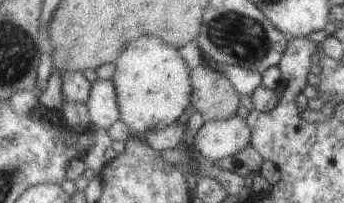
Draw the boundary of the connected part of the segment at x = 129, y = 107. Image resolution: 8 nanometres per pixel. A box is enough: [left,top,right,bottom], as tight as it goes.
[112,35,194,137]

